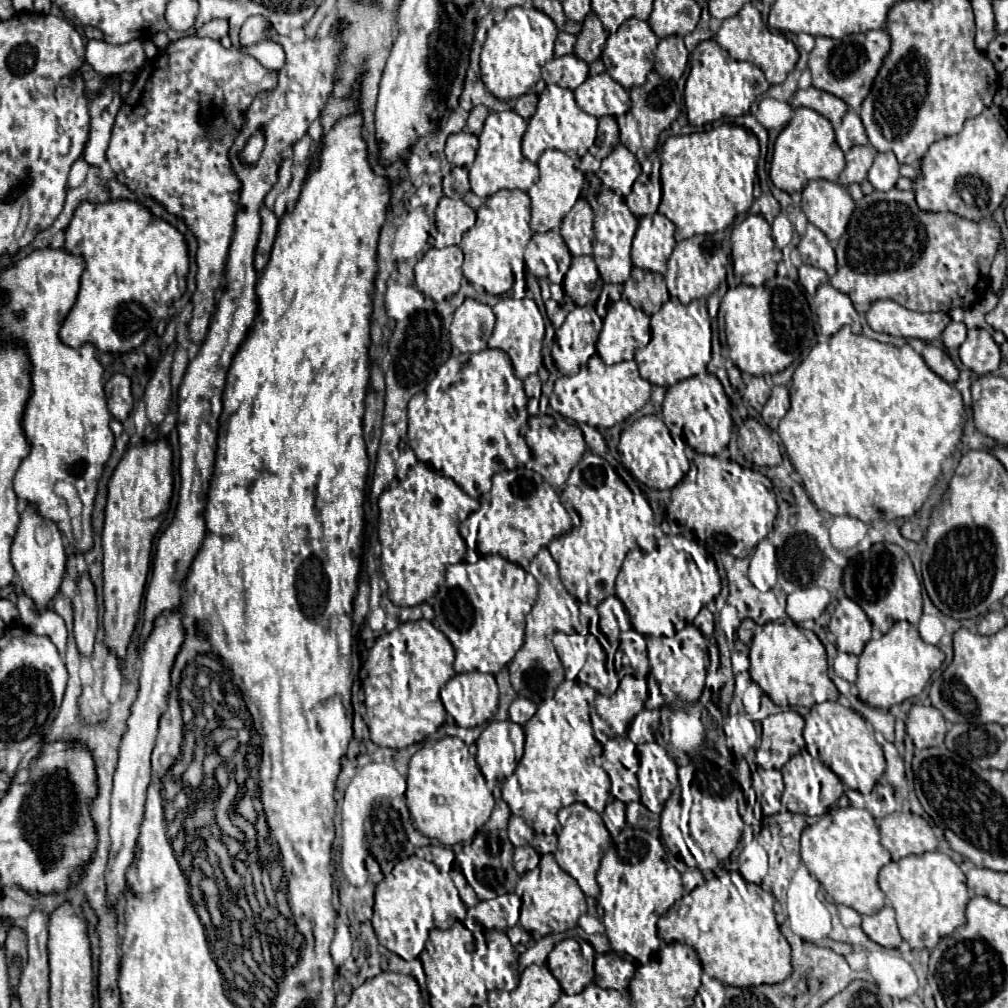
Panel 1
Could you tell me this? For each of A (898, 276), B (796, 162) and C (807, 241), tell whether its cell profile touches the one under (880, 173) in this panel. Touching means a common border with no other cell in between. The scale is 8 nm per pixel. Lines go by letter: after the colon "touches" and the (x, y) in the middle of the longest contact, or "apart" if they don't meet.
A: touches (886, 190)
B: apart
C: apart

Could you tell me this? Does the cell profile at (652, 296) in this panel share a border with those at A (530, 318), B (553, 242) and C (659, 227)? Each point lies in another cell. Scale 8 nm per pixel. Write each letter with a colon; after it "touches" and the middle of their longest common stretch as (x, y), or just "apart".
A: apart
B: apart
C: touches (647, 270)

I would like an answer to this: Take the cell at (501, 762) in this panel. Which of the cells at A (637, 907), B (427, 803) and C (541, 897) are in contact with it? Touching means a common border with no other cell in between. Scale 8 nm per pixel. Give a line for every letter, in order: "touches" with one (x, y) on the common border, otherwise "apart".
A: apart
B: touches (479, 767)
C: apart

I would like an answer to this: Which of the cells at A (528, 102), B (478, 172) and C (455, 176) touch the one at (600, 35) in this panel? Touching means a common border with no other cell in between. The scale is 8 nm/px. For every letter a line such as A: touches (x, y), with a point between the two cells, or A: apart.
A: apart
B: apart
C: apart

